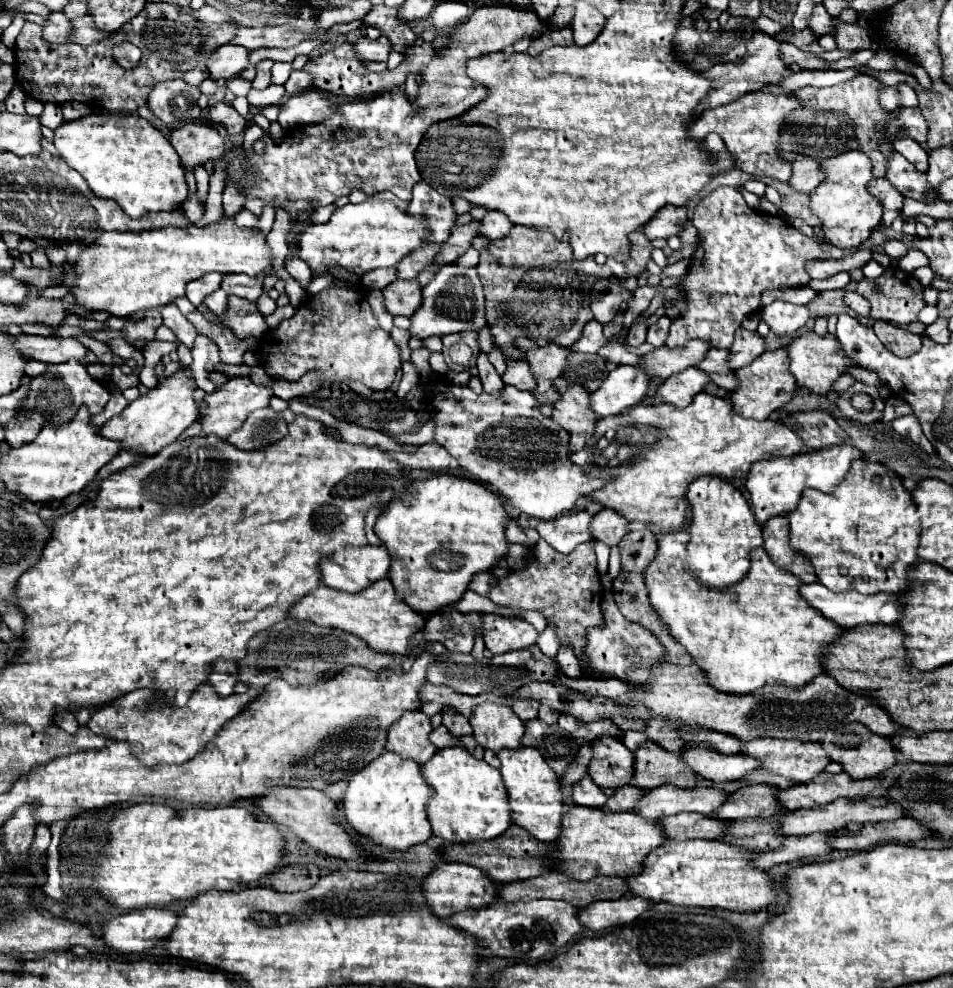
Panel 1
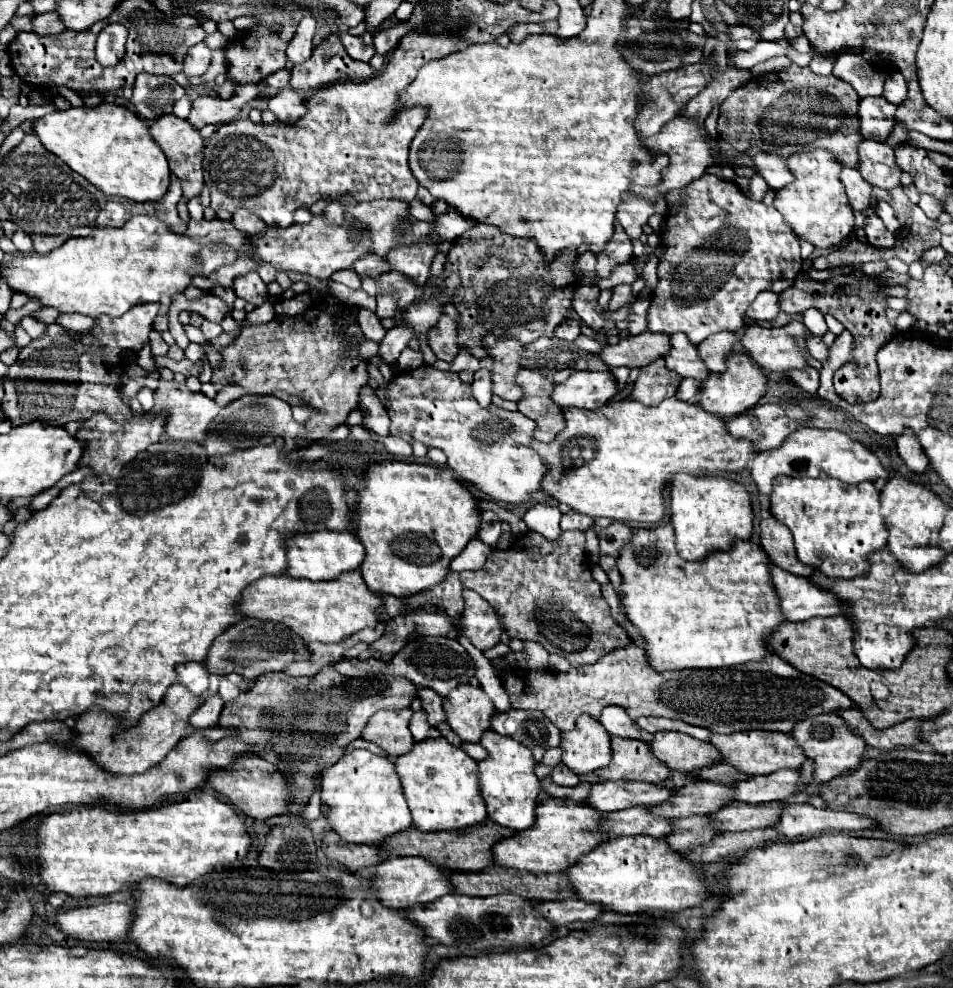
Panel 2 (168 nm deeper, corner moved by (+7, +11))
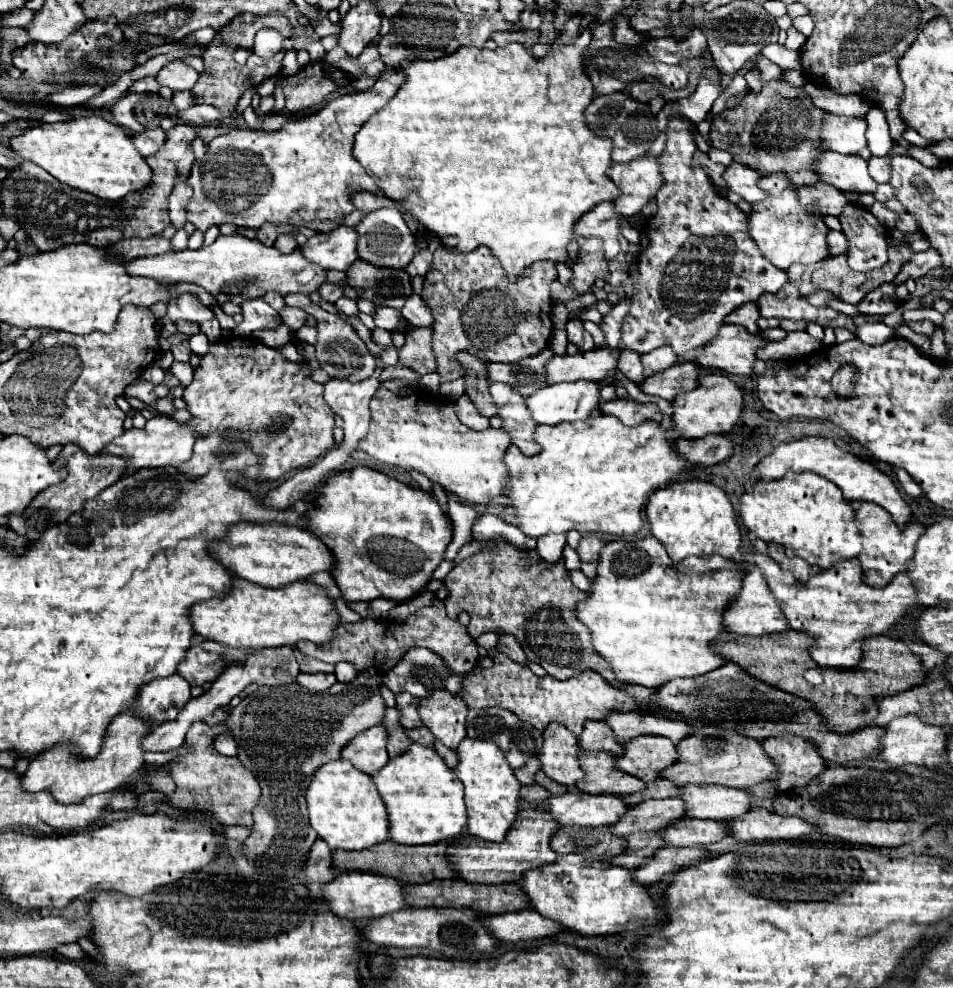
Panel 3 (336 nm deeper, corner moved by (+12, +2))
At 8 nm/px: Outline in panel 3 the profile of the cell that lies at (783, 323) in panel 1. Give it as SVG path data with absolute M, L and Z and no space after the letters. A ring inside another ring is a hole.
M747 302L743 306L739 306L735 312L731 312L725 320L729 324L737 324L737 326L743 326L747 328L749 332L759 332L759 326L757 326L757 320L761 318L759 314L759 308L755 302Z

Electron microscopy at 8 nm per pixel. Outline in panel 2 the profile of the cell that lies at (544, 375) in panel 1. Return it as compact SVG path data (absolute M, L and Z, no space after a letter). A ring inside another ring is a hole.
M492 335L482 339L482 345L488 351L488 357L494 361L494 367L490 371L492 377L492 393L508 399L518 401L522 399L522 389L514 383L514 375L518 373L518 359L522 357L524 347L516 339L498 339L494 341Z

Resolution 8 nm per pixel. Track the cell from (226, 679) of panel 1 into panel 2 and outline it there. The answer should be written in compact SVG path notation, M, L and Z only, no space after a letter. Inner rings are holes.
M182 663L180 667L176 667L176 673L178 673L178 679L176 683L186 687L190 693L194 695L204 695L206 689L208 689L208 671L204 669L202 663Z

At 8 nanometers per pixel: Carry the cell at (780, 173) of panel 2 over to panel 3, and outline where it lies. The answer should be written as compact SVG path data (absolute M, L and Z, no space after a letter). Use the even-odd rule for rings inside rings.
M735 160L725 170L729 190L737 192L747 202L765 200L763 188L757 188L757 178L761 178L759 172L753 172L753 168L745 168L745 164L737 164Z

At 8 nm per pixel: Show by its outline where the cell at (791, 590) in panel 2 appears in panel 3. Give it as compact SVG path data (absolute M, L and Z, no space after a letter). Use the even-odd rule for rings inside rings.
M757 568L753 572L749 572L747 578L743 580L743 588L737 594L737 598L733 600L733 604L727 608L723 624L729 632L747 634L747 636L763 636L763 634L773 634L775 630L777 632L789 630L789 624L785 624L785 616L781 612L777 600L773 600L773 592L769 592L769 586L765 584L765 578L761 576L761 572L757 572Z

